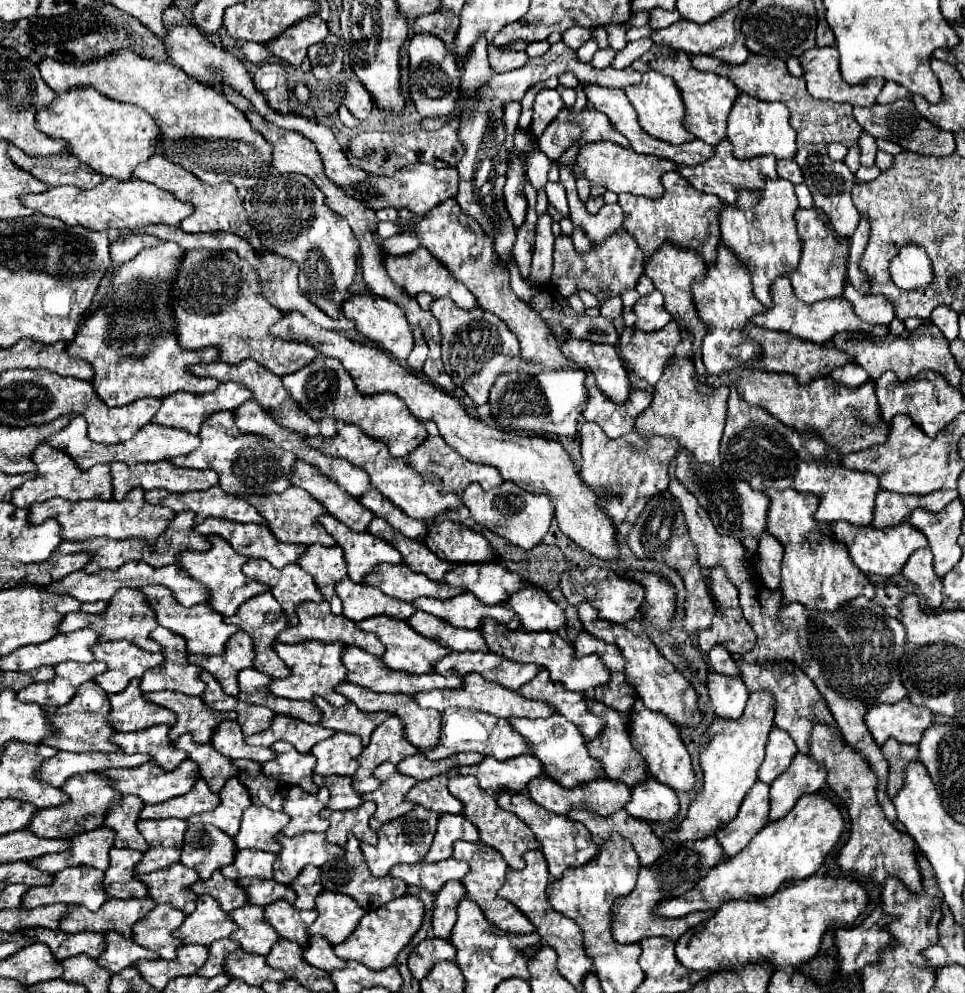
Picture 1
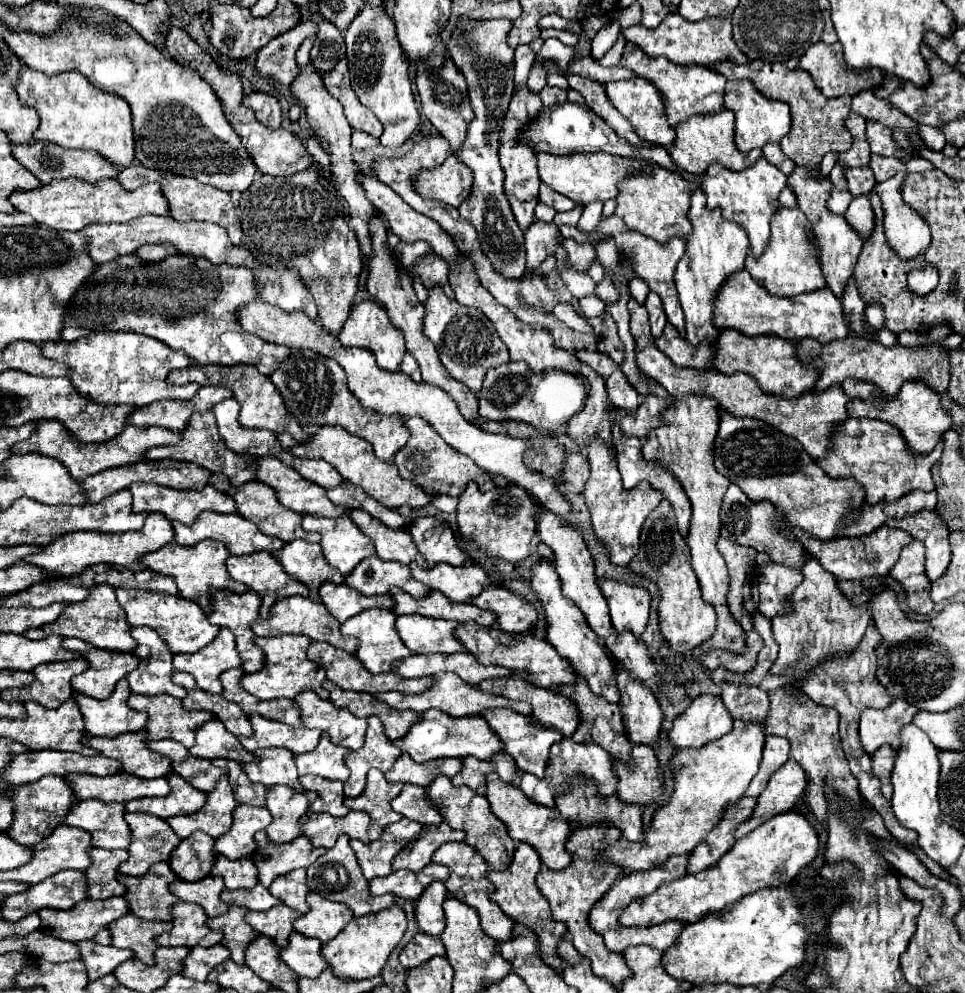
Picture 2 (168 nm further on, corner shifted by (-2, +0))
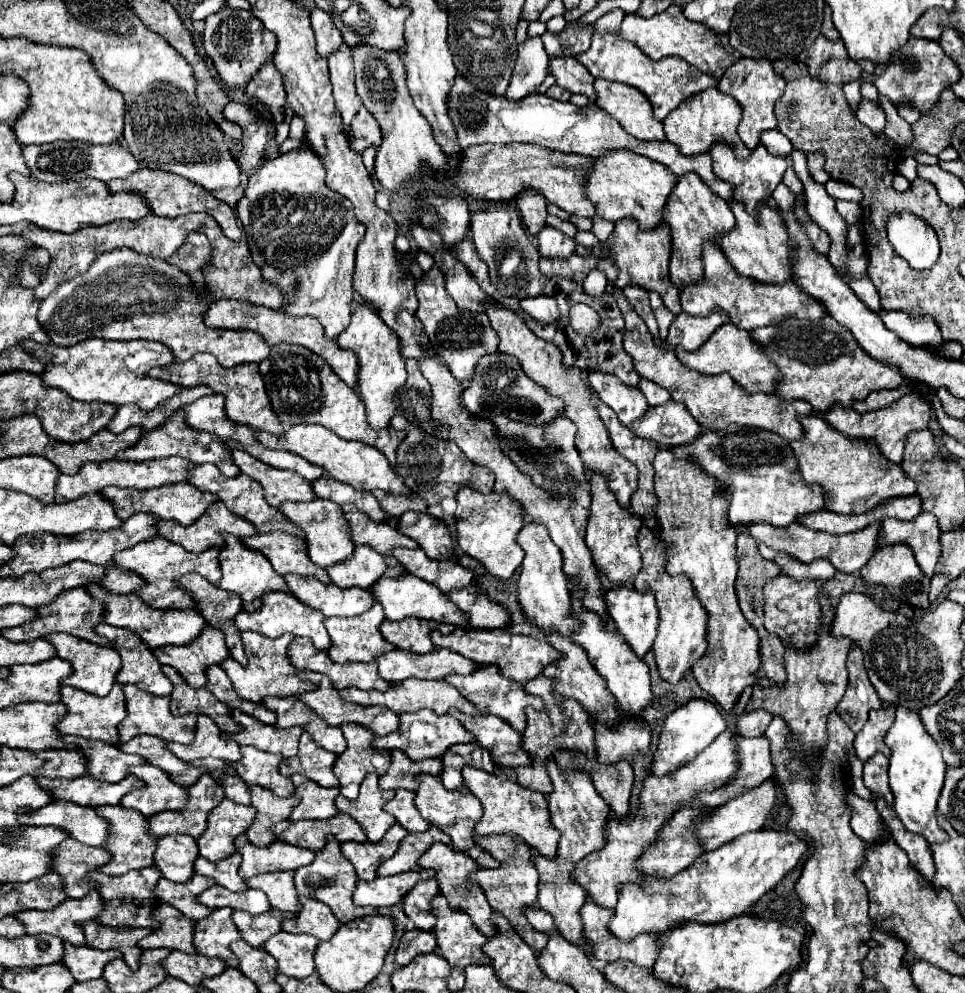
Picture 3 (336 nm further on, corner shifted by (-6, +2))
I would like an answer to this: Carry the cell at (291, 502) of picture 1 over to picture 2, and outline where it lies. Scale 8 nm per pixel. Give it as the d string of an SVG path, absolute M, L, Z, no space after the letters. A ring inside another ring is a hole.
M212 474L208 484L216 486L216 488L222 490L222 492L226 492L226 494L236 502L236 512L238 512L242 518L254 522L264 534L274 536L274 538L280 538L280 540L284 540L284 542L290 542L290 540L296 540L296 538L304 538L304 540L308 540L308 542L320 542L320 534L316 534L316 532L314 532L314 534L312 534L312 532L306 532L306 530L300 526L300 514L288 510L286 506L280 506L280 502L276 502L276 494L272 494L272 490L268 490L264 484L260 484L260 482L246 482L246 484L238 486L238 488L234 488L234 486L230 486L226 480L222 482L218 474Z

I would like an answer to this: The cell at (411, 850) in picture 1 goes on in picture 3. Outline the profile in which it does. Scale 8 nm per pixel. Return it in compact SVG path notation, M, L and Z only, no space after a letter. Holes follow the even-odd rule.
M394 824L380 842L344 842L342 852L344 856L354 864L356 874L360 880L374 880L378 878L378 866L392 858L402 838L408 834L406 828L400 828L400 824Z

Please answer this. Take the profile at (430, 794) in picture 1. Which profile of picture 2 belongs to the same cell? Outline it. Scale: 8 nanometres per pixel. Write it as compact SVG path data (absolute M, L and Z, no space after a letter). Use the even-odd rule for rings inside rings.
M404 784L402 792L392 800L392 810L422 826L442 822L440 814L436 814L436 806L428 806L428 802L424 802L424 788L412 784Z

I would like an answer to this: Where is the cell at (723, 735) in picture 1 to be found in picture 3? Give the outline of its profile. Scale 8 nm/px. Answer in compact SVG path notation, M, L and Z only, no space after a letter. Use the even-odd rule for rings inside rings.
M726 728L726 732L722 732L704 752L700 752L700 756L696 756L696 760L692 760L684 768L678 768L668 776L646 778L644 788L640 792L640 808L636 818L610 820L606 846L582 858L576 864L576 870L572 874L574 880L588 890L588 894L596 904L614 908L622 884L628 884L628 882L640 884L640 880L644 880L646 874L640 870L638 858L644 854L644 848L648 848L648 844L656 842L660 828L666 824L666 820L674 816L674 812L684 808L686 802L696 798L698 794L714 792L716 788L722 788L724 784L734 780L734 774L740 768L738 744L740 744L740 734L734 732L732 728Z

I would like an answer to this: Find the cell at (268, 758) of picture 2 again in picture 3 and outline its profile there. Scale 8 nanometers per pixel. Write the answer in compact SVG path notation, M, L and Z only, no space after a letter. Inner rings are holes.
M240 746L240 752L242 760L232 764L232 768L244 782L266 786L276 796L292 796L292 780L278 772L282 756L272 756L252 746Z

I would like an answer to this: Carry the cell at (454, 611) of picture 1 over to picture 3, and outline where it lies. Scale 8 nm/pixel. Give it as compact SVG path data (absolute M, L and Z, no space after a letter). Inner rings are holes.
M404 574L400 578L380 578L372 586L372 594L382 604L388 620L402 620L406 616L416 616L416 618L424 618L424 620L448 622L454 626L468 624L468 616L464 616L464 612L460 612L460 608L456 608L456 604L452 604L448 600L448 596L444 592L440 592L440 588L432 588L432 584L424 584L424 580L416 580L416 576Z

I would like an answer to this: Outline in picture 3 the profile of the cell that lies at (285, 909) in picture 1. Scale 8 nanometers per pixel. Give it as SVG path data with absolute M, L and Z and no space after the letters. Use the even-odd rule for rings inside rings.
M276 910L258 914L258 916L252 916L248 912L234 912L232 920L238 926L238 930L242 932L242 940L246 940L254 948L260 948L260 944L264 944L264 940L268 940L270 936L274 936L276 932L282 930L280 928L282 916Z

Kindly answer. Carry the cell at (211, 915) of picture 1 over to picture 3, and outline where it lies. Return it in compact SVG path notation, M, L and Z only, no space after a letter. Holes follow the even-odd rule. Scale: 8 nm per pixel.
M160 904L156 908L156 918L160 920L160 928L140 940L140 948L170 948L180 950L186 954L196 952L192 944L192 932L194 932L194 920L188 920L176 912L176 908L168 908L168 904Z

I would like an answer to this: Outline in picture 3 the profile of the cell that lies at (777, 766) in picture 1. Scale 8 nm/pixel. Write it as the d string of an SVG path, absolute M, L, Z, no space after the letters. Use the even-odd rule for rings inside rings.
M742 738L740 740L740 772L736 778L726 784L724 788L718 788L712 794L702 794L696 800L690 800L688 806L700 808L700 806L720 806L732 800L734 796L742 796L744 792L758 788L764 780L768 780L774 774L774 766L770 760L770 742L768 738Z

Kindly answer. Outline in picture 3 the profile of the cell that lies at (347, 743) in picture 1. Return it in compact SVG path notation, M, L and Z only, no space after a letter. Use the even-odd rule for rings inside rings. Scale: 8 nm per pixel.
M304 732L300 736L300 752L294 758L282 760L280 774L284 774L284 776L302 774L302 776L318 782L320 786L332 788L332 786L340 784L332 772L332 764L336 762L336 756L338 754L320 748L320 744L316 744L312 740L312 736L308 736Z

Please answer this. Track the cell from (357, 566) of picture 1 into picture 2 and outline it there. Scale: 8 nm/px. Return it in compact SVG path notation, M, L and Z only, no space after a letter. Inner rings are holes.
M302 514L302 528L322 536L322 556L340 574L350 574L364 558L374 554L372 540L360 534L360 528L346 514L340 518Z

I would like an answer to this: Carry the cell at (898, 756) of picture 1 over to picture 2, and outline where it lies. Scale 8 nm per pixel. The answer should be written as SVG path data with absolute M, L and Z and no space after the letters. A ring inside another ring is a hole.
M882 746L872 754L872 772L882 784L882 794L886 800L892 798L892 784L890 784L890 772L892 772L892 758L896 756L896 750L890 746Z

